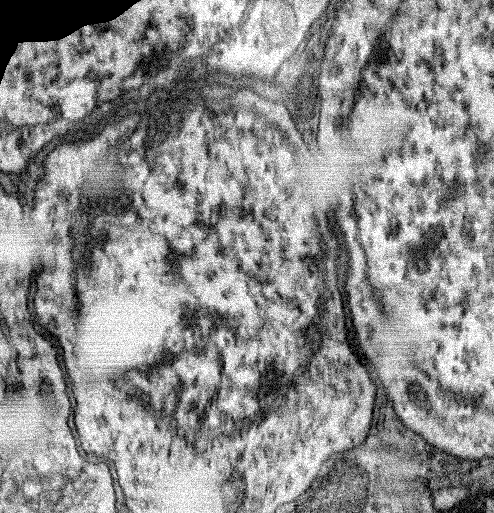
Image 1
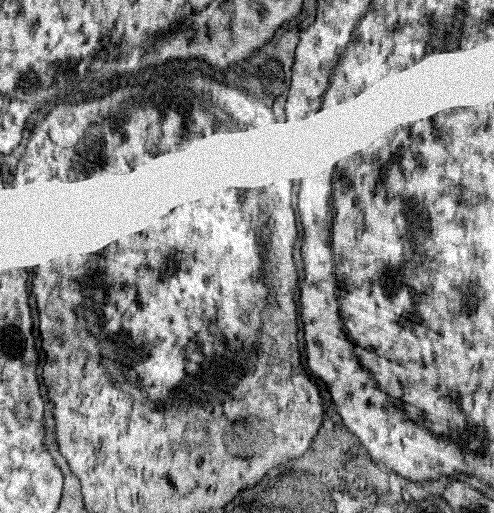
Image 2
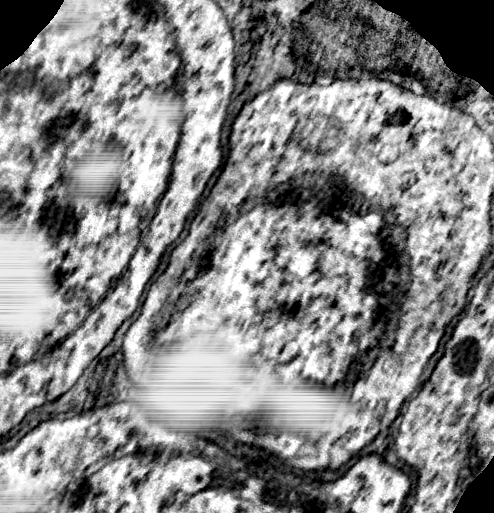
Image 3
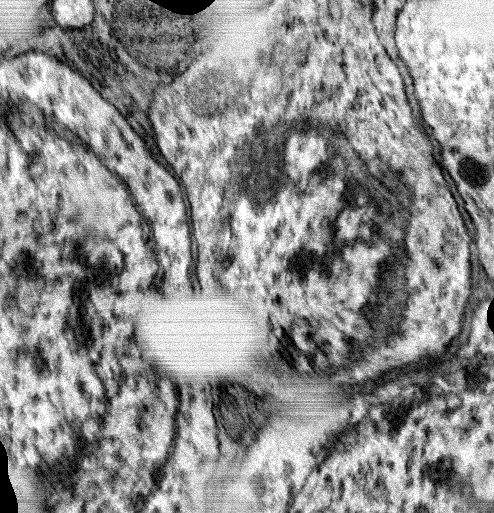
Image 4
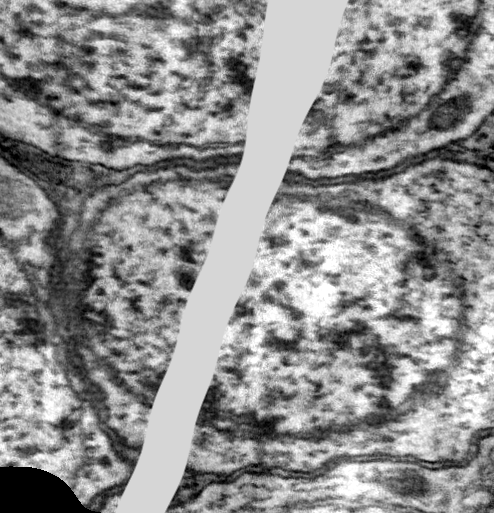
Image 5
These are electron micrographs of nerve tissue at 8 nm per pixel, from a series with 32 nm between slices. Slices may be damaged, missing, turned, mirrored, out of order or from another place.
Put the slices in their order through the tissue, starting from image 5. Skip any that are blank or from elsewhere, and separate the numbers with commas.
5, 1, 3, 2, 4

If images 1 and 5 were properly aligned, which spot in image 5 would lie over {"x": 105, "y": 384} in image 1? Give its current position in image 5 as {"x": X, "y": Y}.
{"x": 393, "y": 425}

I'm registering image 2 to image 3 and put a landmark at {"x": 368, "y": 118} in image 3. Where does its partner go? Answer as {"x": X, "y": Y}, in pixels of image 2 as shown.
{"x": 217, "y": 472}

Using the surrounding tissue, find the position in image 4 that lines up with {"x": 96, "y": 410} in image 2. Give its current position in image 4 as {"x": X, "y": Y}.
{"x": 370, "y": 108}

